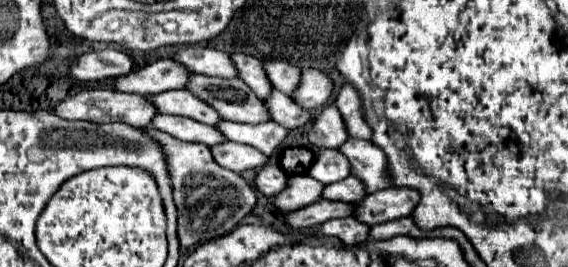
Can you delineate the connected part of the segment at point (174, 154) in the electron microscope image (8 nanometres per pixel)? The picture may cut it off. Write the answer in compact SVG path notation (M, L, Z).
M150 125L144 127L144 131L146 131L146 135L150 135L150 139L154 139L162 147L162 153L166 155L166 165L170 167L174 203L178 207L178 239L180 239L180 247L192 247L192 245L200 245L200 243L206 243L210 239L222 237L222 235L230 233L234 227L238 227L238 223L252 211L252 207L256 205L254 187L248 185L238 173L216 165L216 161L212 159L210 147L206 147L202 143L178 141L178 139L174 139L170 135L164 135L162 131L154 131Z

